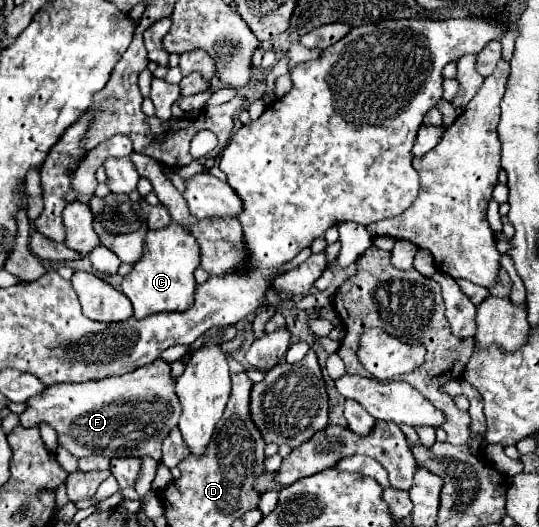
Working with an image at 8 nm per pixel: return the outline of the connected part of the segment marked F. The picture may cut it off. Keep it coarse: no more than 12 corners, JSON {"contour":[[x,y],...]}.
{"contour":[[162,358],[54,384],[20,424],[76,458],[152,456],[182,412]]}

